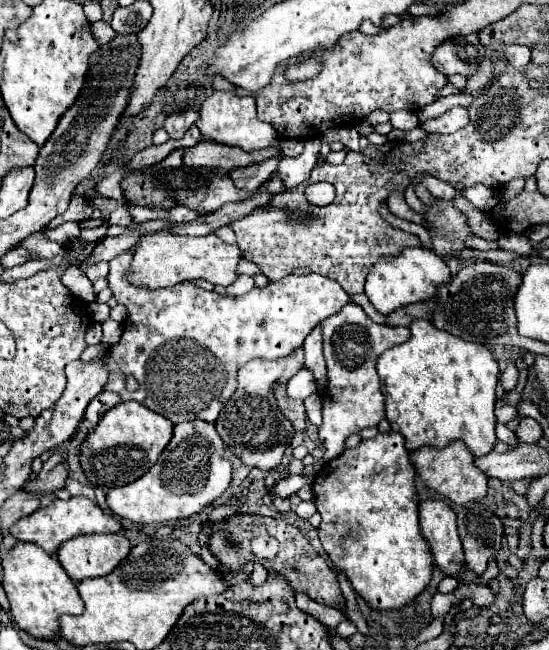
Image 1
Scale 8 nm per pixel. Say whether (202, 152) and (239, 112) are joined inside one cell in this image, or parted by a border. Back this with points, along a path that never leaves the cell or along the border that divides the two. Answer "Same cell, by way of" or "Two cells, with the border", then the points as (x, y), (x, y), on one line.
Two cells, with the border (214, 141), (220, 143), (221, 145), (237, 146), (237, 149), (247, 150), (248, 152), (268, 149), (271, 147), (278, 147)

